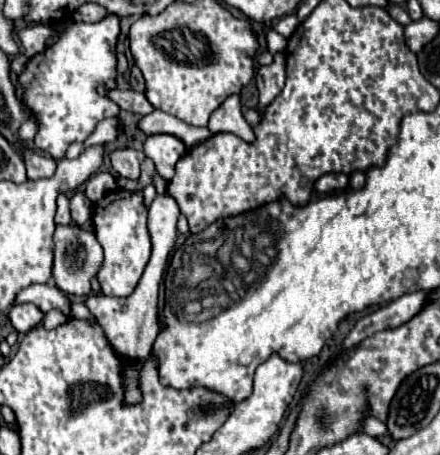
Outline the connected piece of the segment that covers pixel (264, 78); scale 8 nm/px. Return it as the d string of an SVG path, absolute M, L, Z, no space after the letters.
M282 55L274 57L274 63L270 65L260 66L255 82L259 92L258 105L254 109L246 111L246 121L256 127L256 123L260 123L268 103L276 98L284 87L286 80L285 58Z

